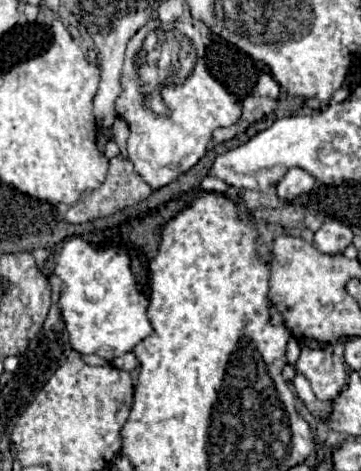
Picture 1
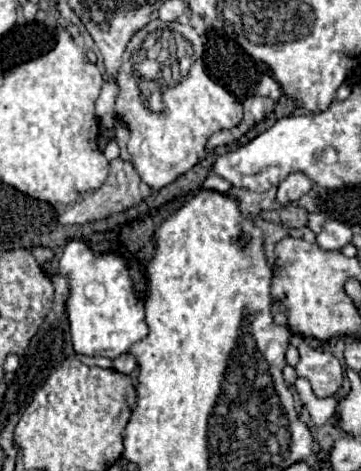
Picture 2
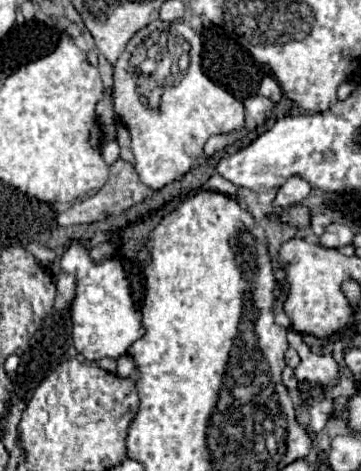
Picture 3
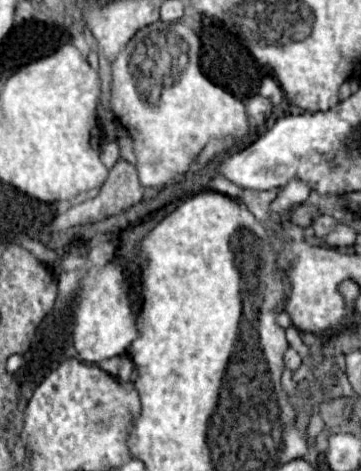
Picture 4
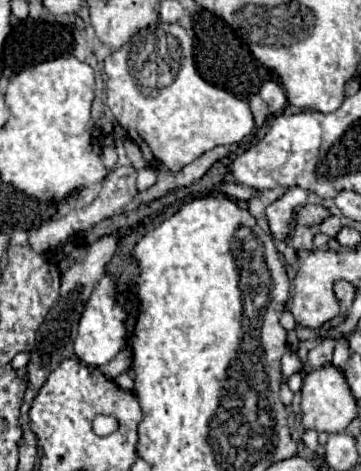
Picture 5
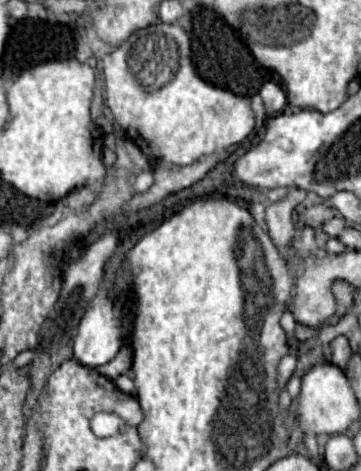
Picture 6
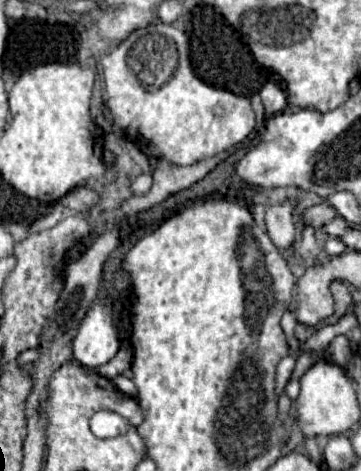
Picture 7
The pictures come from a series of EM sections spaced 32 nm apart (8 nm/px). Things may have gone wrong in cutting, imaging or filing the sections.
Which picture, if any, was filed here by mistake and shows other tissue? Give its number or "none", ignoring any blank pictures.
none

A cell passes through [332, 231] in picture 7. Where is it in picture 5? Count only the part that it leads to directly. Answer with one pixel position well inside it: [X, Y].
[331, 227]

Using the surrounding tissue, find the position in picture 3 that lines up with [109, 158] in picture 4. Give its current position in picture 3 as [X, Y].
[109, 158]

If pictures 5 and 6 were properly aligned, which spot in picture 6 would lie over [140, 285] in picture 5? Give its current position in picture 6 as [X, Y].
[140, 285]

